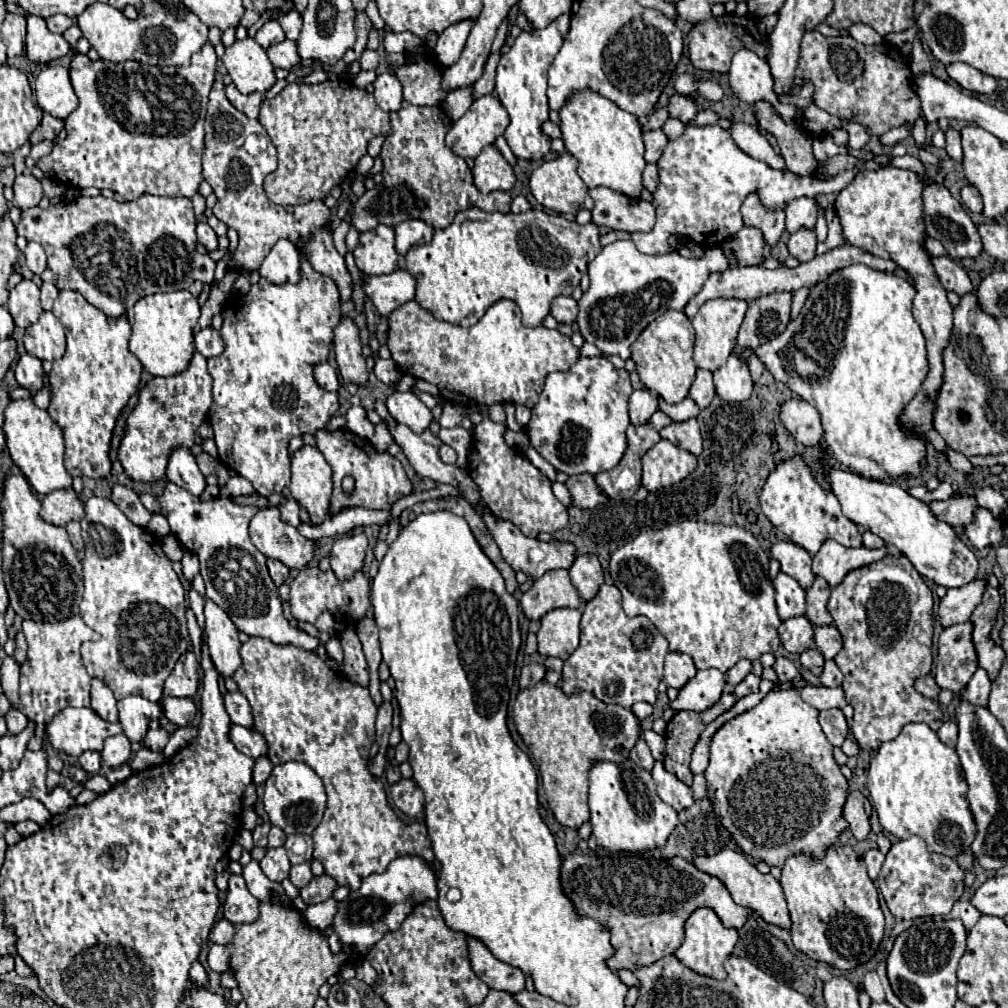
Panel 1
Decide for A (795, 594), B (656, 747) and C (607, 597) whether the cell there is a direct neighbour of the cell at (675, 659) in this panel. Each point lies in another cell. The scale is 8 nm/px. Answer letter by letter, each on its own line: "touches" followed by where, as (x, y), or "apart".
A: apart
B: apart
C: touches (663, 665)

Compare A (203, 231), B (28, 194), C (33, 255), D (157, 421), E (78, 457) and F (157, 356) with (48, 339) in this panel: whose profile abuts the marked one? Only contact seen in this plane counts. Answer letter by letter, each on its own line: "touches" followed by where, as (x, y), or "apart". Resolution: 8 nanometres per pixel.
A: apart
B: apart
C: apart
D: apart
E: touches (64, 334)
F: apart

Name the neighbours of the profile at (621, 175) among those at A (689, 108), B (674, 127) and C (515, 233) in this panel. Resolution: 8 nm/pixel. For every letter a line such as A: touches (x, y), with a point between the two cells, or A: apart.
A: apart
B: apart
C: apart

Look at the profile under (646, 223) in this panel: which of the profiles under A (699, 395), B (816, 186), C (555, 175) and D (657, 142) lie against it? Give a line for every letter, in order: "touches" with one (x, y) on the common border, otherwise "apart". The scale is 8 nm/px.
A: apart
B: touches (654, 221)
C: touches (591, 198)
D: apart

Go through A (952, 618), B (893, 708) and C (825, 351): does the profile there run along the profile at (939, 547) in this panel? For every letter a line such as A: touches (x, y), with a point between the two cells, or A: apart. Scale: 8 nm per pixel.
A: touches (961, 585)
B: touches (914, 567)
C: touches (869, 478)

